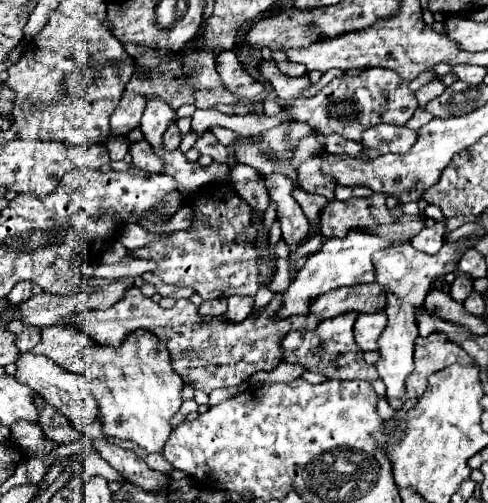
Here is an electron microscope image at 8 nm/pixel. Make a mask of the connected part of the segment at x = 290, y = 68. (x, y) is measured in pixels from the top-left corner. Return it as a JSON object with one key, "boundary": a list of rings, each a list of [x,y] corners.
{"boundary":[[[290,60],[278,62],[278,68],[280,68],[284,74],[288,74],[288,76],[304,76],[304,74],[306,74],[306,66],[304,66],[304,64],[294,64],[294,62],[290,62]]]}

